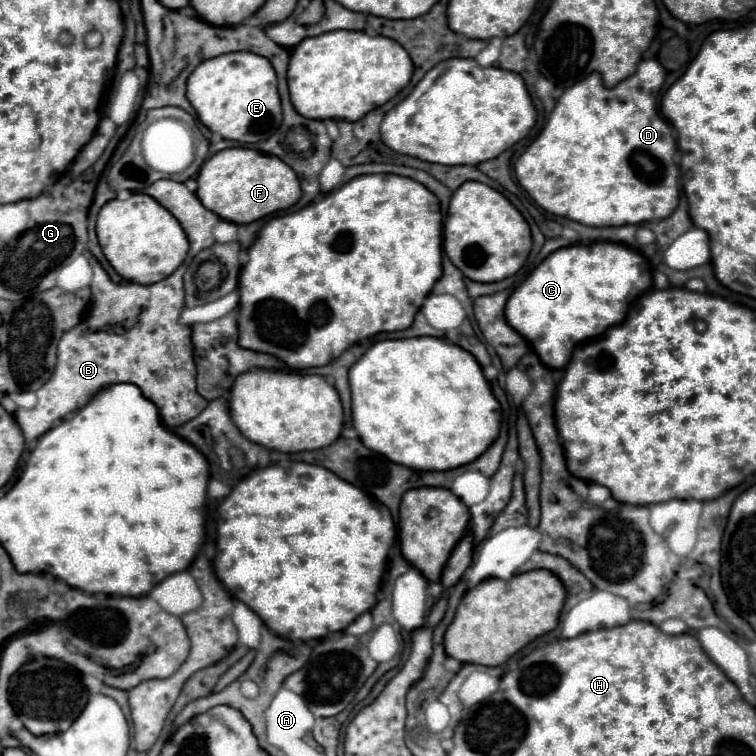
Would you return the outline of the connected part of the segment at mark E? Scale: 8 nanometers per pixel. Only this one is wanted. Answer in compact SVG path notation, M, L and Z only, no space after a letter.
M225 53L213 59L203 61L187 79L187 99L197 111L199 121L213 133L219 133L223 139L239 143L259 143L269 139L281 125L281 99L277 93L277 77L271 63L265 57L255 53Z

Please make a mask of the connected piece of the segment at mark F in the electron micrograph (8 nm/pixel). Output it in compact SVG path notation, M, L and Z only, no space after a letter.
M231 147L205 161L197 175L197 197L209 211L225 221L251 223L295 205L301 197L301 187L295 171L279 157L255 149Z

